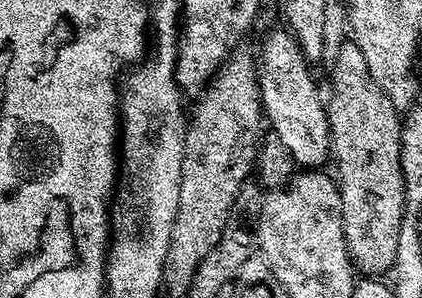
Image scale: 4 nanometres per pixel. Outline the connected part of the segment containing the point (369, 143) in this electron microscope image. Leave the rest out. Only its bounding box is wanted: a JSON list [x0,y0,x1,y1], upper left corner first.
[326,40,406,276]

